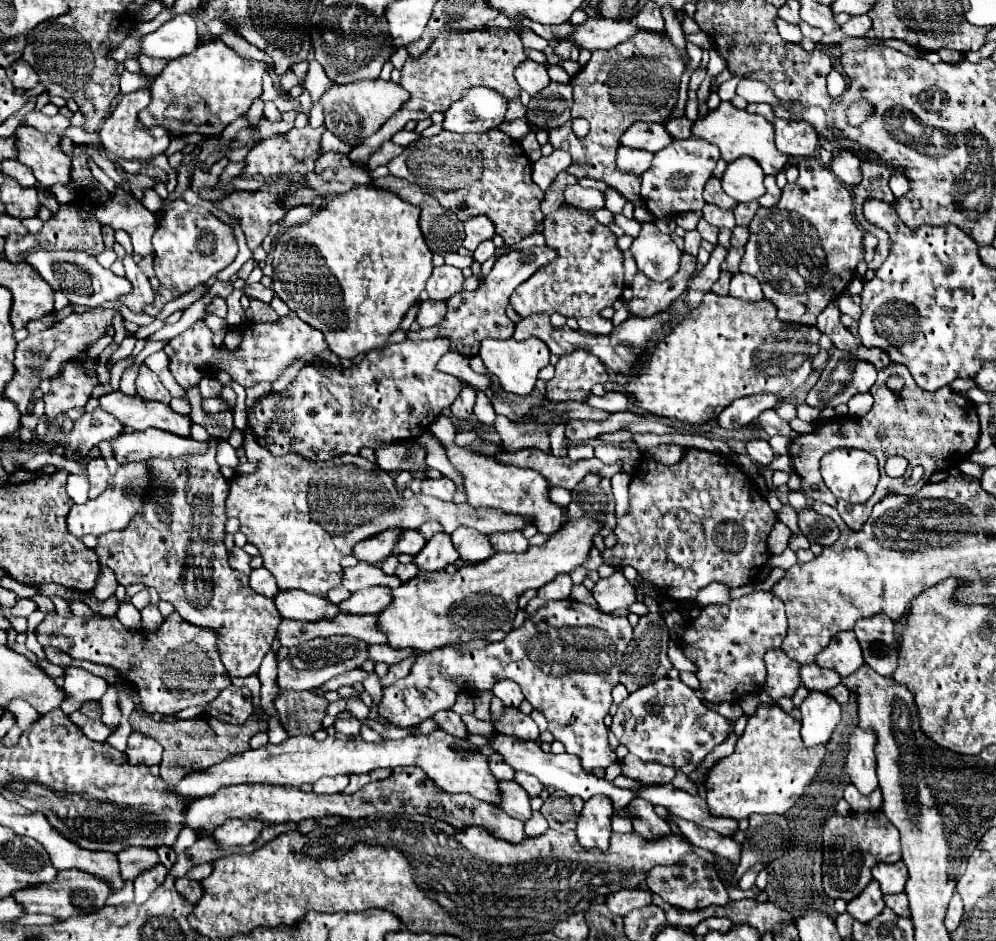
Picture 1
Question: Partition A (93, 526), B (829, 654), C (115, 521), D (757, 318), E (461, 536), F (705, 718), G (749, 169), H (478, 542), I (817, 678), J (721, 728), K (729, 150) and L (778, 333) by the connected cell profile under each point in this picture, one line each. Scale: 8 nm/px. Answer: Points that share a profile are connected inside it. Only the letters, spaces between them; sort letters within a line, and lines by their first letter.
A C
B
D L
E H
F J
G
I
K

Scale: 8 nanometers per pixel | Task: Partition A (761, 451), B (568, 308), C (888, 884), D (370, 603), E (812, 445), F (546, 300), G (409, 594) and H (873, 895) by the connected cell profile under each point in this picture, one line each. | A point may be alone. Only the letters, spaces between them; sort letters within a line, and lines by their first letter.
A
B F
C
D
E
G
H

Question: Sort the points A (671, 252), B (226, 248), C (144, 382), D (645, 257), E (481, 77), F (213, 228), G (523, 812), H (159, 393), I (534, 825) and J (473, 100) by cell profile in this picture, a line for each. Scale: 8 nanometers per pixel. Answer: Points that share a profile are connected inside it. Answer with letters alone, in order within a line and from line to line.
A D
B F
C H
E
G
I
J

